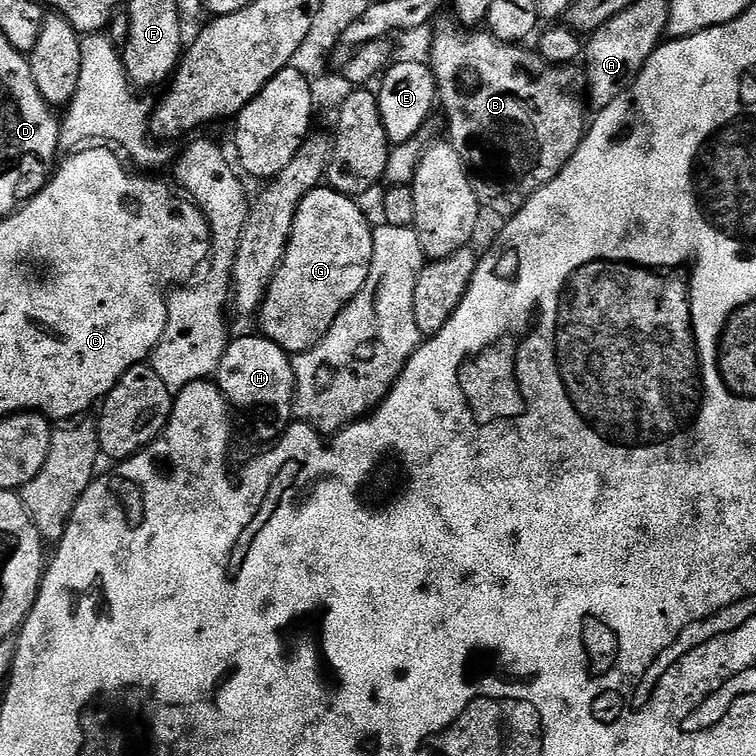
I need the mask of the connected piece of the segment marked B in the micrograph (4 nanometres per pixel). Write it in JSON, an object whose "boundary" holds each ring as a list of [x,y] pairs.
{"boundary":[[[437,19],[434,24],[436,33],[432,36],[430,67],[436,75],[439,107],[444,107],[444,116],[448,119],[447,143],[451,144],[458,158],[462,158],[480,207],[511,218],[539,188],[546,186],[563,170],[584,141],[586,88],[582,83],[581,69],[567,64],[551,64],[531,47],[503,44],[487,30],[465,30],[451,19],[442,19]]]}

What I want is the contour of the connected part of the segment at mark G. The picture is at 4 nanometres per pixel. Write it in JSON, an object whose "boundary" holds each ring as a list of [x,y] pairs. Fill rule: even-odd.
{"boundary":[[[321,186],[315,188],[310,194],[306,194],[306,198],[302,198],[302,206],[298,206],[298,214],[294,218],[294,230],[290,234],[290,242],[286,246],[286,254],[282,258],[282,262],[278,266],[274,278],[270,282],[268,292],[264,296],[264,302],[261,304],[258,313],[258,319],[260,319],[259,331],[289,354],[310,352],[314,346],[318,346],[318,342],[322,342],[322,338],[328,333],[330,326],[334,326],[338,314],[342,314],[347,304],[360,293],[362,286],[366,282],[366,278],[370,274],[370,262],[374,258],[373,225],[371,223],[368,224],[363,210],[356,204],[359,203],[353,197],[343,196],[342,194],[338,194],[333,188]]]}

